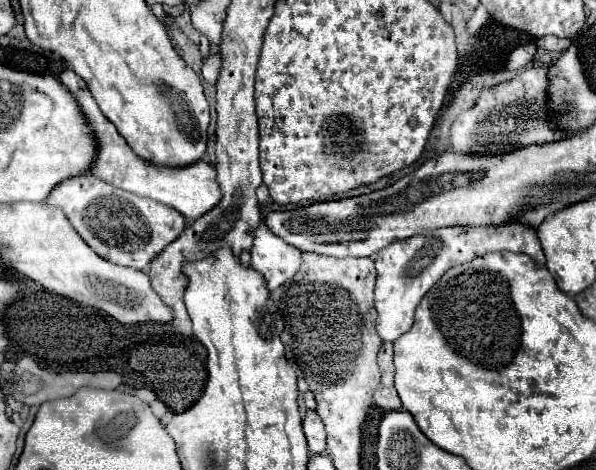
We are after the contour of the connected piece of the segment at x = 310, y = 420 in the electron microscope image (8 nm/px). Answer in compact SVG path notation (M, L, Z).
M307 410L303 418L303 432L309 444L311 454L321 454L325 452L325 428L321 418L317 416L315 410Z

